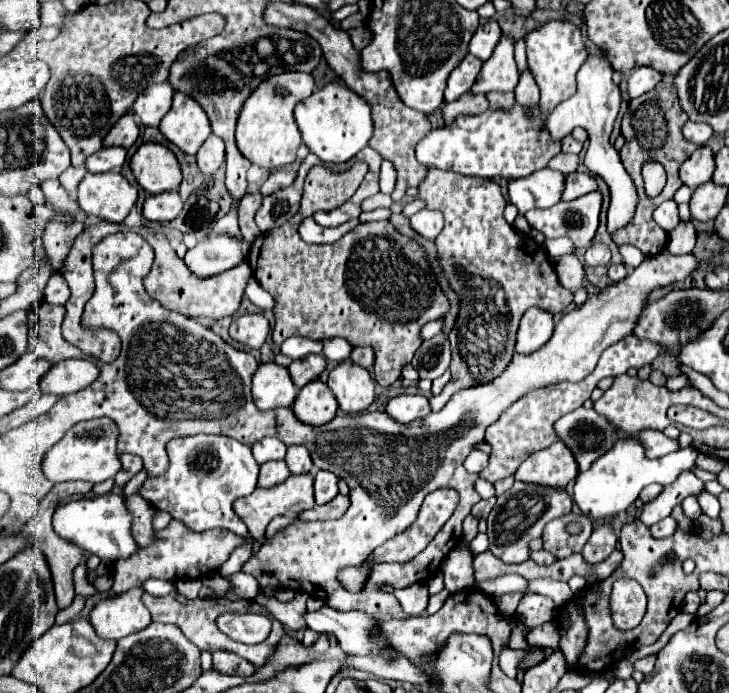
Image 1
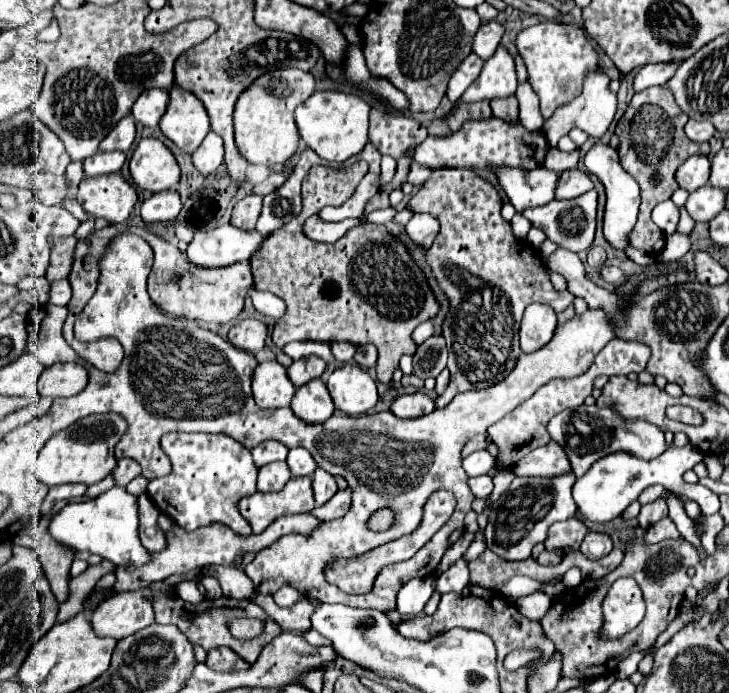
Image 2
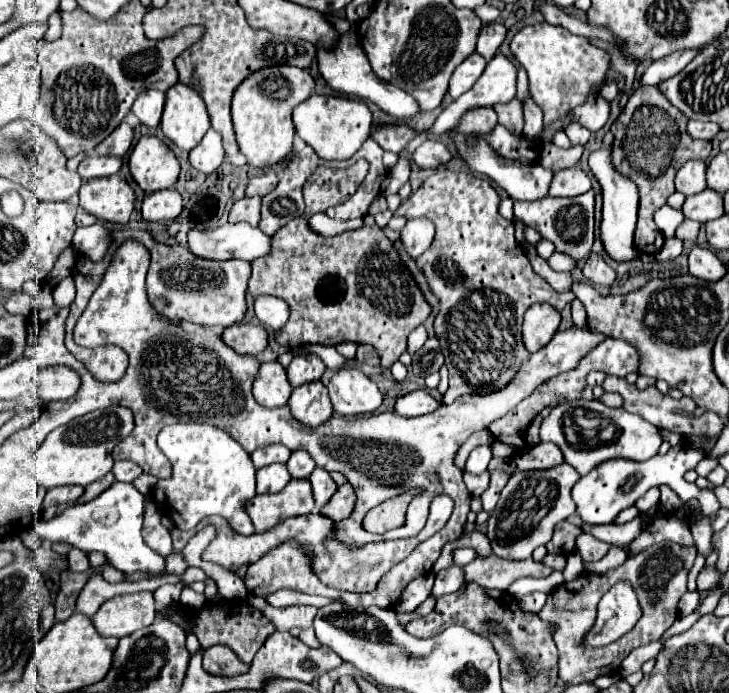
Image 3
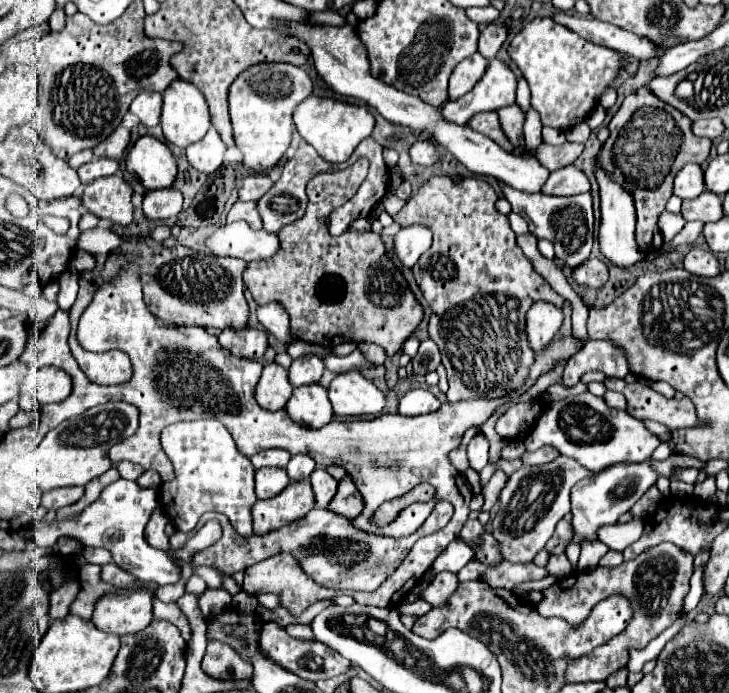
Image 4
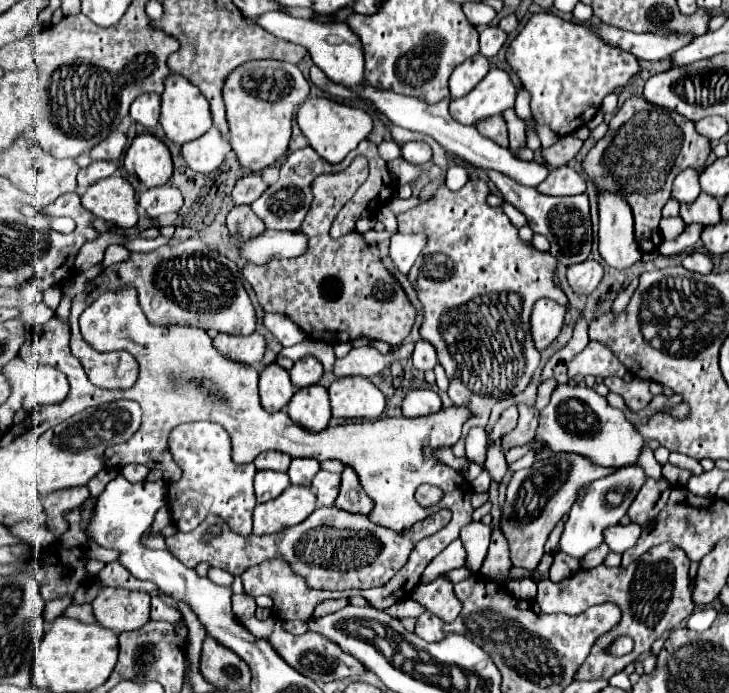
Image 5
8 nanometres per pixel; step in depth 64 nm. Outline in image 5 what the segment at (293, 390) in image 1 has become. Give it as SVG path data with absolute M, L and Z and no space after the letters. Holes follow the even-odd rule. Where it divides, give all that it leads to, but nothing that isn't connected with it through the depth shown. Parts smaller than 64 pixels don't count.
M276 362L260 372L260 404L268 412L284 410L294 396L290 374Z

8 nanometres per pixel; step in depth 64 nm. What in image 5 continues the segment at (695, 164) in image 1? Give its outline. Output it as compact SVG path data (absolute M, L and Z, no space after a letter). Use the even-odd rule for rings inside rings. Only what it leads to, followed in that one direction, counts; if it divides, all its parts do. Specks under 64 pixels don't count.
M694 168L682 170L682 172L676 176L676 180L674 180L672 196L674 196L676 200L680 200L682 204L696 200L698 194L702 192L698 178L700 178L700 172L698 172L698 170L694 170Z

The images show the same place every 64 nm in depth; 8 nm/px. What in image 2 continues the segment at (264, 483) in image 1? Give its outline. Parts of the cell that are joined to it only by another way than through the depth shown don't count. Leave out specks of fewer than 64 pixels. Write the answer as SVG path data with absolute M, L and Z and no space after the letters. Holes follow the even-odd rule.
M272 462L268 466L262 466L258 472L258 490L260 492L274 492L284 488L284 484L290 480L290 470L286 462Z

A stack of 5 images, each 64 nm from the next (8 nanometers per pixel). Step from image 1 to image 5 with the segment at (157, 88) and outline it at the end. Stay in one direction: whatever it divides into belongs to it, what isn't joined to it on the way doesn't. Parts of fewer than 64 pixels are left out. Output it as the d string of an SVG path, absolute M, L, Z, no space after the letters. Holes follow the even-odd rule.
M160 94L138 96L130 106L130 116L146 128L156 126L158 118L160 118Z

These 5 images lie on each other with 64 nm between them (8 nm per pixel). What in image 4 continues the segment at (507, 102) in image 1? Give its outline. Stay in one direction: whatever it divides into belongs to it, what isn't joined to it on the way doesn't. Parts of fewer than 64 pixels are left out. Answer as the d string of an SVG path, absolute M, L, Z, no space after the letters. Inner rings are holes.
M512 104L508 108L500 108L498 110L498 116L500 116L502 130L508 136L510 144L514 144L514 146L524 144L524 134L522 134L522 128L524 128L524 112L522 112L522 108L518 108L516 104Z

